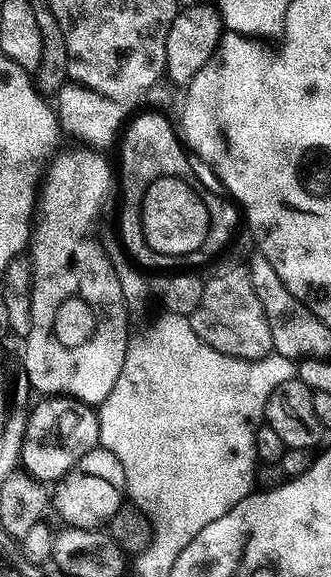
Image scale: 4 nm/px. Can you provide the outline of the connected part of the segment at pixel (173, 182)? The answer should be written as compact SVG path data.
M181 176L156 178L146 188L142 203L142 229L146 247L162 256L190 256L202 252L204 238L208 238L208 206L204 206L202 192Z

